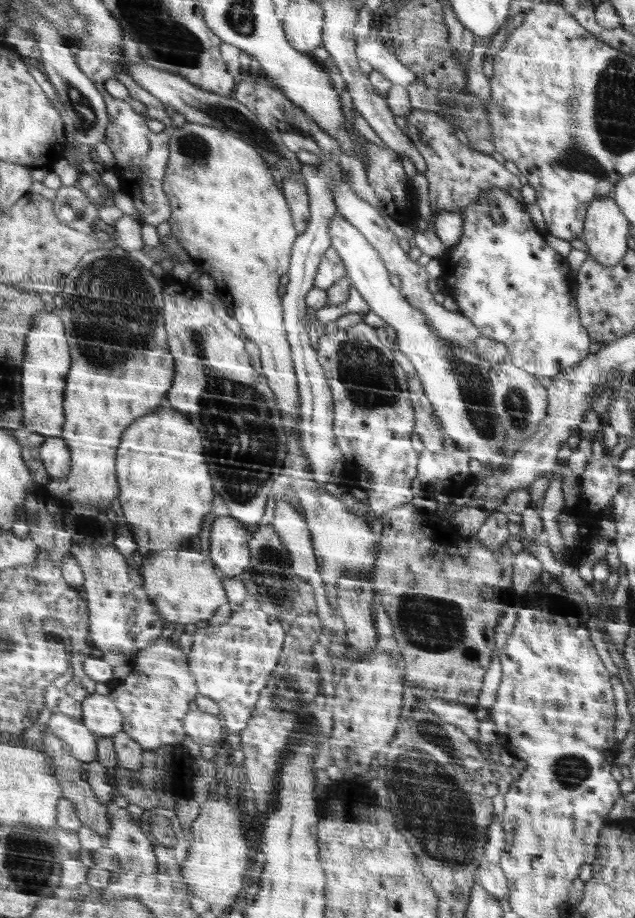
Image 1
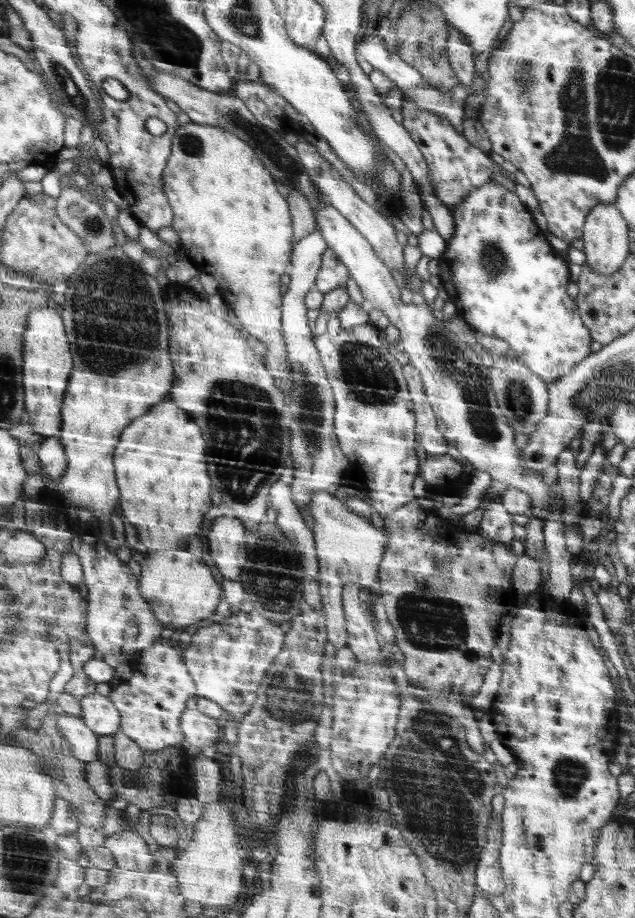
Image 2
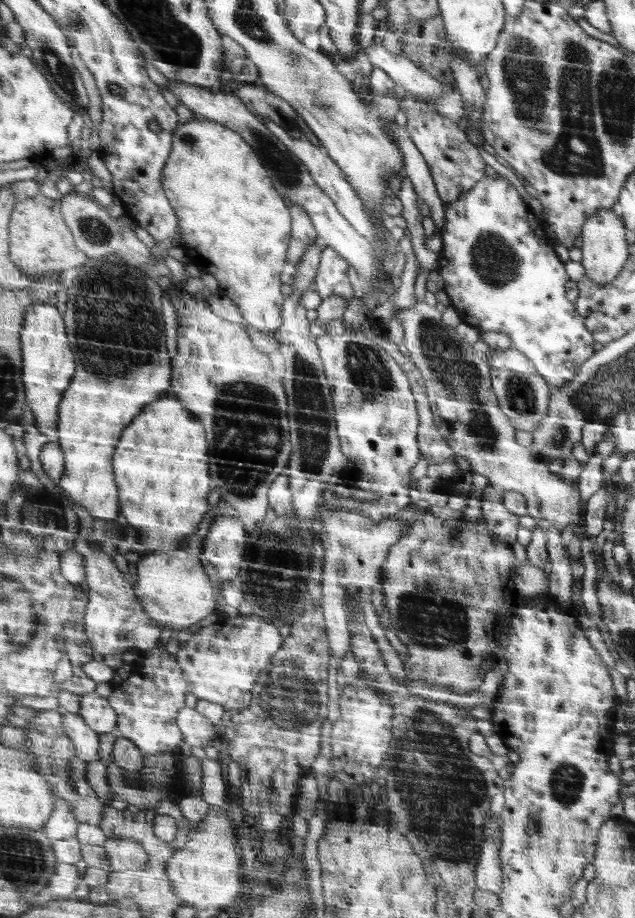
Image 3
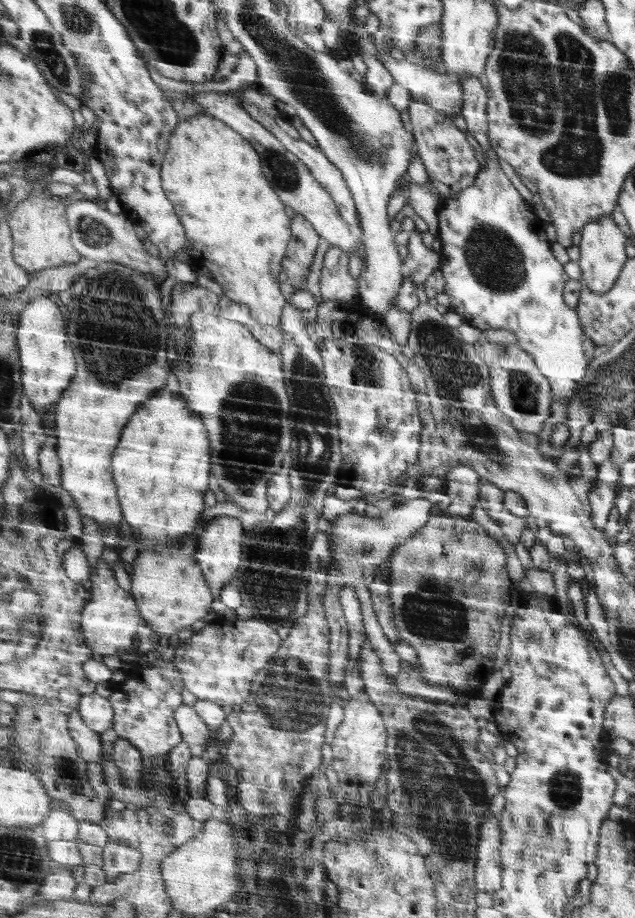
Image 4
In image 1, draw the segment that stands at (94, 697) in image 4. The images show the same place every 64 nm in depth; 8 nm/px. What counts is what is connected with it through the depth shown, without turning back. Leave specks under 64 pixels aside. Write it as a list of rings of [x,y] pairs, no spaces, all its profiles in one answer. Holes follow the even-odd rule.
[[[93,694],[83,700],[85,726],[91,728],[99,738],[113,738],[125,730],[125,714],[117,708],[113,696]]]

